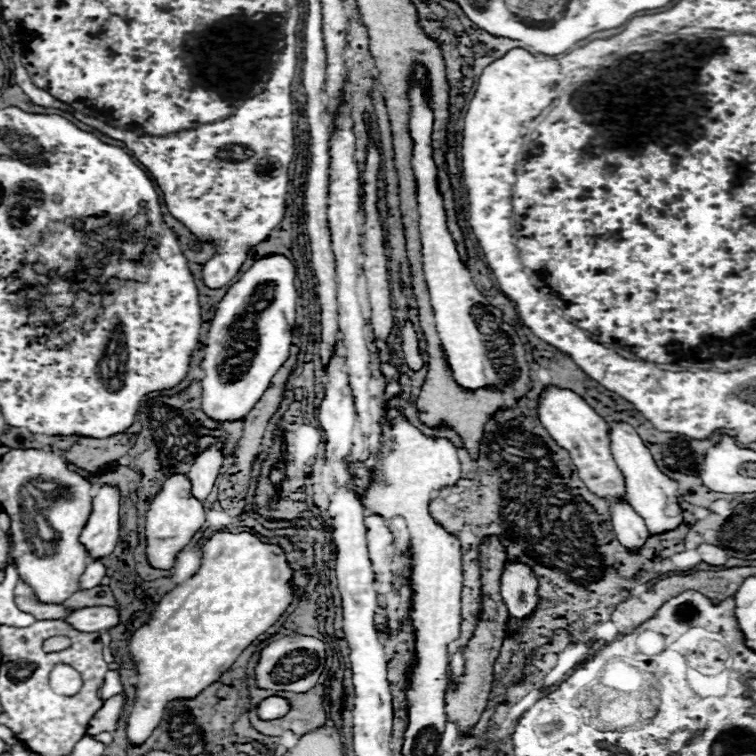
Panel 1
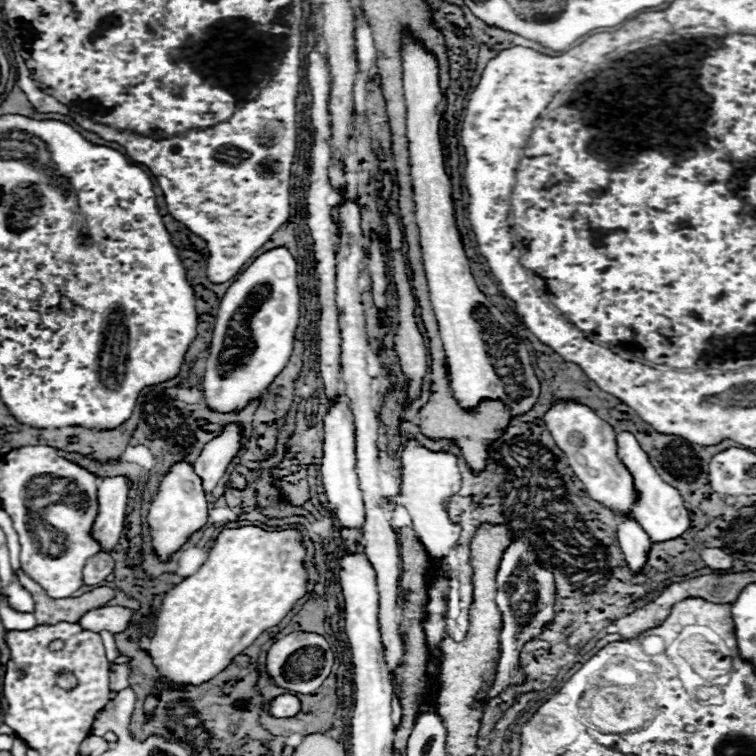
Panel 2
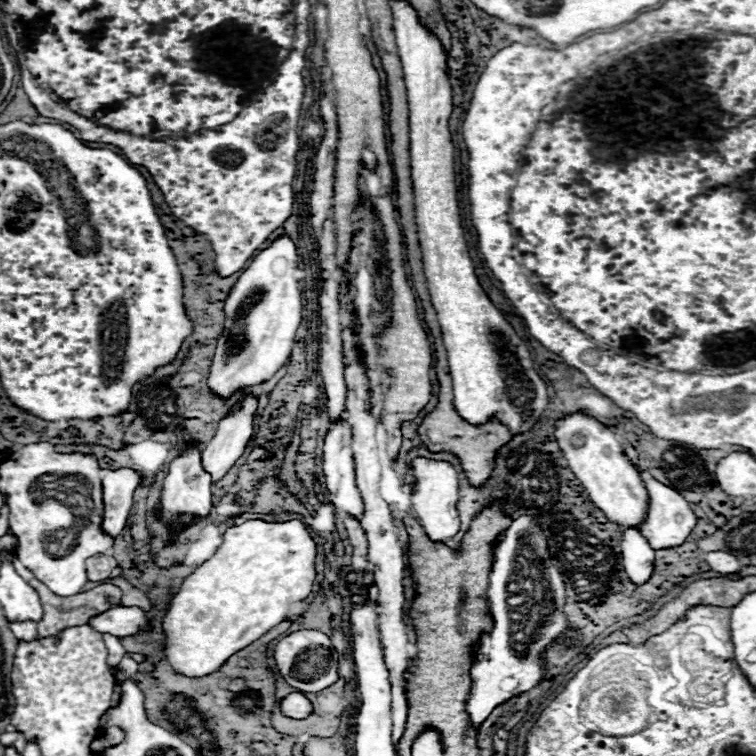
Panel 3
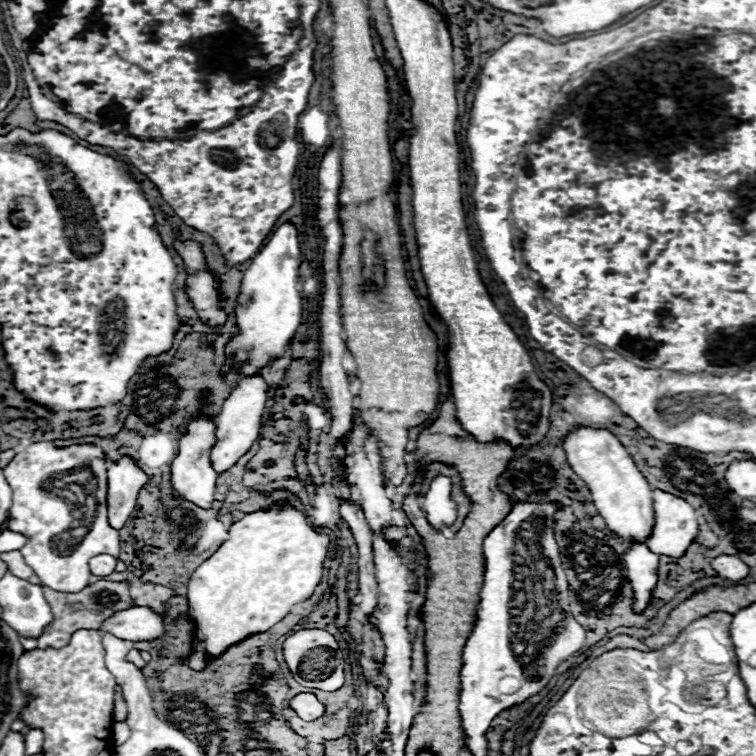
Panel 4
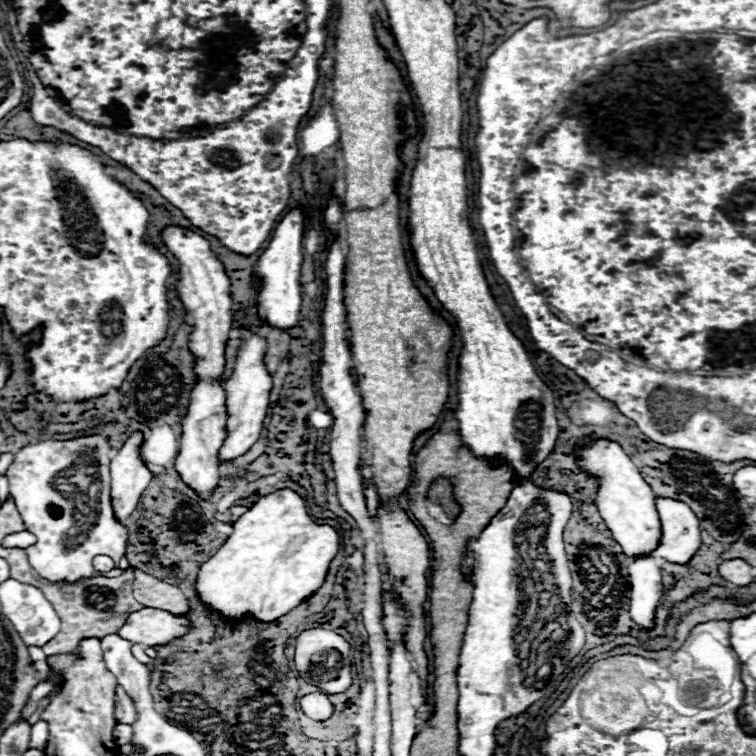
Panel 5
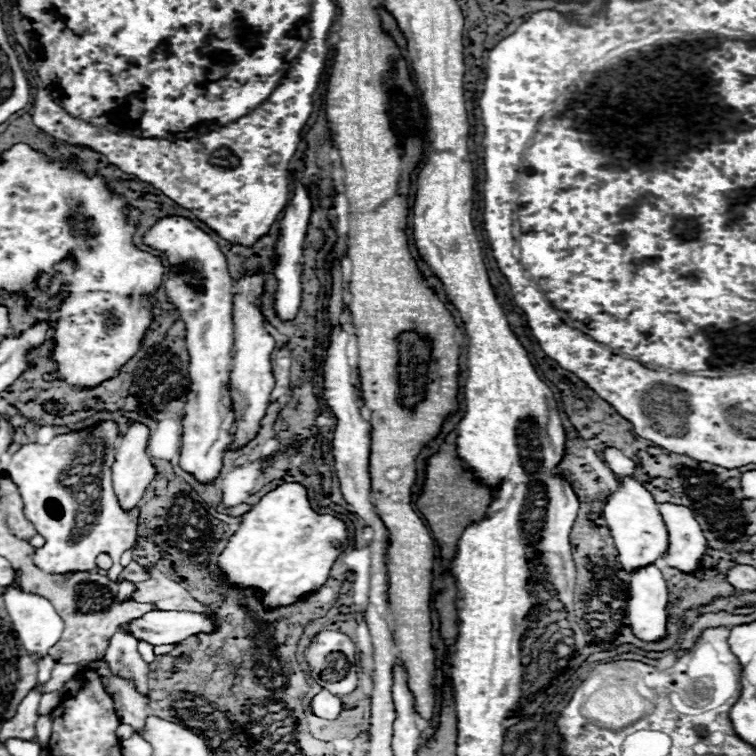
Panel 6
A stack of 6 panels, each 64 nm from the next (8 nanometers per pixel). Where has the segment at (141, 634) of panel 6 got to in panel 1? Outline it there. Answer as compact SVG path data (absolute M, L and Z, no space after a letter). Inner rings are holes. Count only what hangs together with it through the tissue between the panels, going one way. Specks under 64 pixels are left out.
M90 606L90 608L76 608L68 618L68 624L82 632L98 632L118 624L118 610L112 606Z

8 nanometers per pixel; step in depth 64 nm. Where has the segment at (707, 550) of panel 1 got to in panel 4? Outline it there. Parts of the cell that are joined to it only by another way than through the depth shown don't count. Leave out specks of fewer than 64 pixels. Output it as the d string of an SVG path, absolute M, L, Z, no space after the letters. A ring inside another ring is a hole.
M720 554L720 556L712 558L712 568L714 568L720 576L724 576L724 578L728 578L728 580L742 580L742 578L746 578L748 572L750 572L750 568L748 568L740 558L728 556L728 554Z

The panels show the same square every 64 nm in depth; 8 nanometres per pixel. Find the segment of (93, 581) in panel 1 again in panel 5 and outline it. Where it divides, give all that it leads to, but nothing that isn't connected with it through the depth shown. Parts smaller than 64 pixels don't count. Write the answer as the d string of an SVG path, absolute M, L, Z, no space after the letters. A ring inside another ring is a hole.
M96 556L94 560L92 560L92 564L94 564L94 570L96 572L100 572L100 574L106 574L106 572L110 572L114 566L116 566L116 562L110 558L110 556Z

